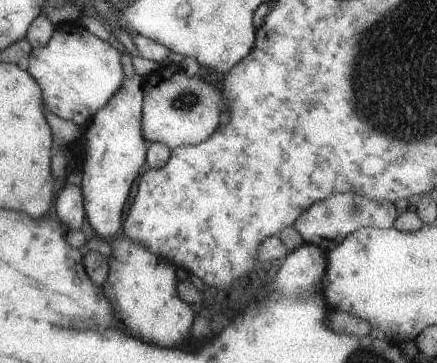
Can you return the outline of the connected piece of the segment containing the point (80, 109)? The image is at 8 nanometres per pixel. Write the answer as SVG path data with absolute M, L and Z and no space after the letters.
M68 21L54 26L44 46L31 49L26 71L40 87L41 100L47 110L62 120L70 120L80 130L120 88L124 78L121 54L110 44L88 33L82 25Z

